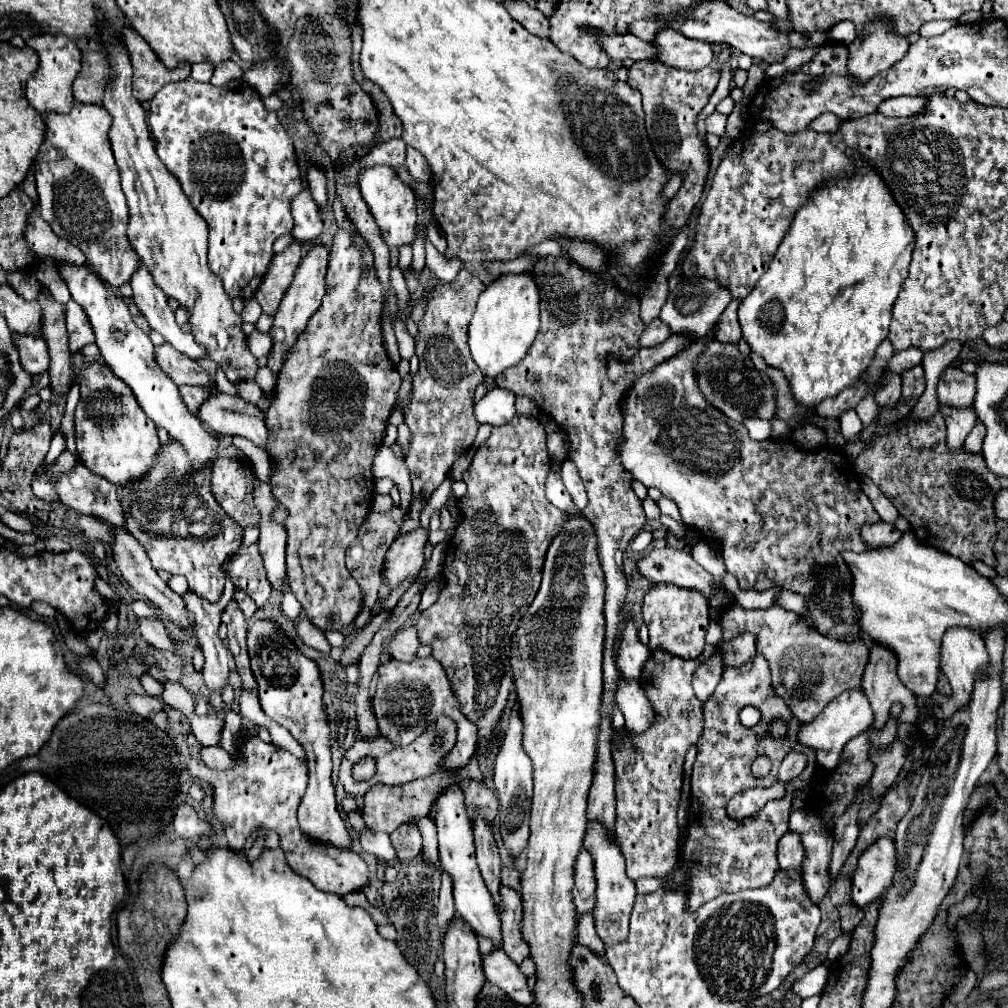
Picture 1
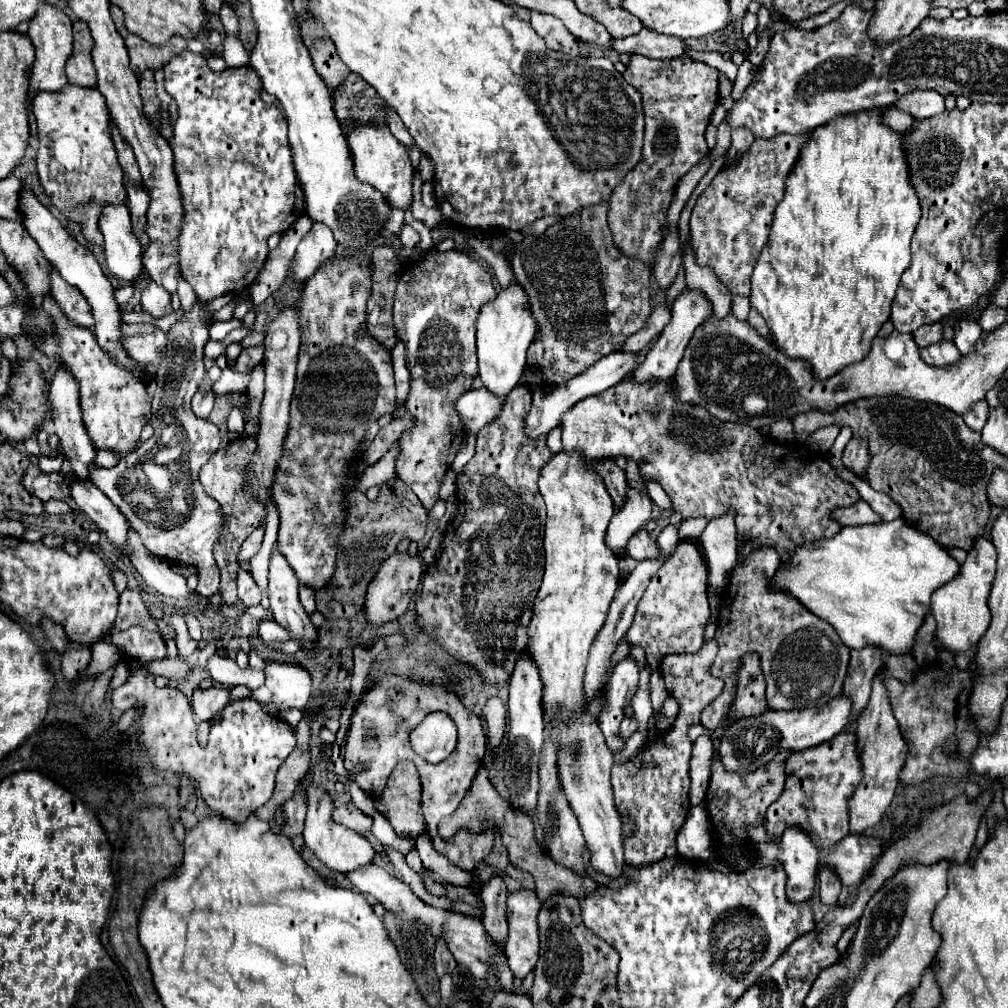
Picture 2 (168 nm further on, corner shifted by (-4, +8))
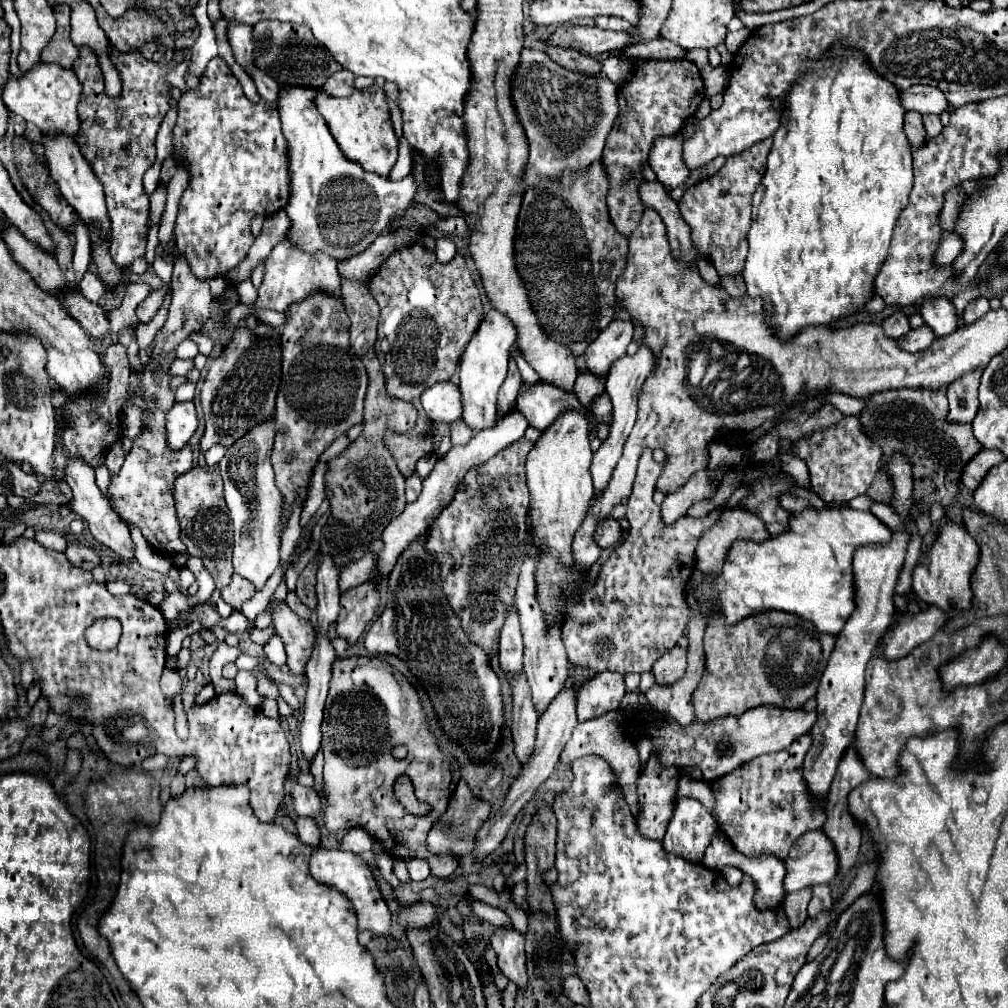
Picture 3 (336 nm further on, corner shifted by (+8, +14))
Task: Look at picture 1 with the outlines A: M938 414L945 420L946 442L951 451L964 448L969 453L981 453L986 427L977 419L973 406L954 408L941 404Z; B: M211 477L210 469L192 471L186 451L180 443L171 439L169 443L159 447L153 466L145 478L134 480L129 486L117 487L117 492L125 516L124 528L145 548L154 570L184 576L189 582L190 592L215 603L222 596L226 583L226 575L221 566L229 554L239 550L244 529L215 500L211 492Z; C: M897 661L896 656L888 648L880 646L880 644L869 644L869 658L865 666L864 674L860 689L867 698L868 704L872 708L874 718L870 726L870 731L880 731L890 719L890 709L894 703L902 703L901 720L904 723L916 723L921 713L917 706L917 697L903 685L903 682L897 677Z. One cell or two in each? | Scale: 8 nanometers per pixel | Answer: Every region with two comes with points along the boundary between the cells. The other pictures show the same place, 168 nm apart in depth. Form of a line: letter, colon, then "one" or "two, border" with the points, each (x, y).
A: two, border (978, 419), (963, 441), (963, 447)
B: one
C: one

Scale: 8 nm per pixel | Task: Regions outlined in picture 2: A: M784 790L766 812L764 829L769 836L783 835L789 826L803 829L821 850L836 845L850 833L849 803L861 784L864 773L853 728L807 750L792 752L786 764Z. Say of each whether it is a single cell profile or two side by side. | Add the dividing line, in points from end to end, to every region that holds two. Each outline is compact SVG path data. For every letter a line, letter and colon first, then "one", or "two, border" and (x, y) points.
A: one

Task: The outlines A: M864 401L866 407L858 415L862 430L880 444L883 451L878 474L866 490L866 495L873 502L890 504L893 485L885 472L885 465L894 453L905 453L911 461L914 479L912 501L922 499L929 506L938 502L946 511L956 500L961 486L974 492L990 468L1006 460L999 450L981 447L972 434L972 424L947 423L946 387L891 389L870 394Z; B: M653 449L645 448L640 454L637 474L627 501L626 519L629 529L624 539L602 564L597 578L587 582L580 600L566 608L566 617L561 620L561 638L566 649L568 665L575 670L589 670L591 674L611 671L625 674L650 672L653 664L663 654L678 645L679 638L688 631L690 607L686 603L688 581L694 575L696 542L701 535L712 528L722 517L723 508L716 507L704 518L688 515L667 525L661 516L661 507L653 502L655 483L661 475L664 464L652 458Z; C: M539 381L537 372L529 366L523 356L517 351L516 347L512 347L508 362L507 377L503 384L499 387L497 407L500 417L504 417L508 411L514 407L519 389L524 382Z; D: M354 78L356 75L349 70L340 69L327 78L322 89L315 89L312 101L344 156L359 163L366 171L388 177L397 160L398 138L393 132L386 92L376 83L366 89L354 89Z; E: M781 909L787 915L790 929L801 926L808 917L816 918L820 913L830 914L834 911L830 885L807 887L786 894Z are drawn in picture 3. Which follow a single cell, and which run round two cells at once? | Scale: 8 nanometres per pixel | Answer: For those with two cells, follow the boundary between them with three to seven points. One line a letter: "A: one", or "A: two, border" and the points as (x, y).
A: two, border (982, 449), (979, 449), (963, 466), (959, 478), (961, 485)
B: one
C: two, border (510, 355), (513, 356), (518, 372), (525, 381)
D: two, border (353, 88), (350, 93), (339, 96), (322, 90)
E: two, border (812, 887), (812, 895), (806, 910), (808, 916)

